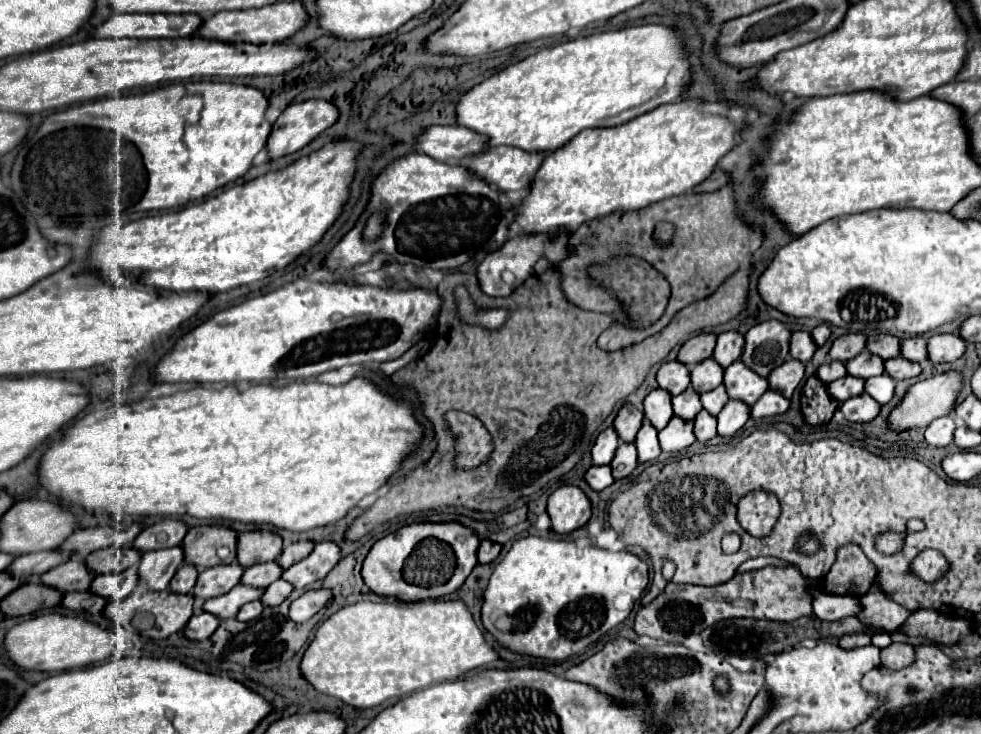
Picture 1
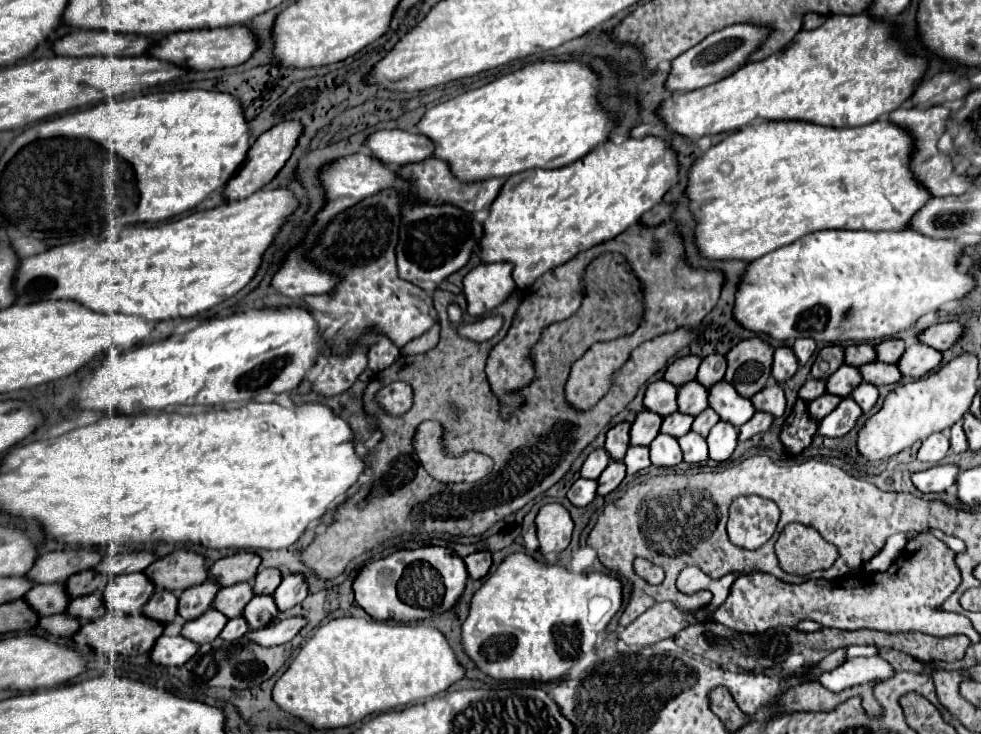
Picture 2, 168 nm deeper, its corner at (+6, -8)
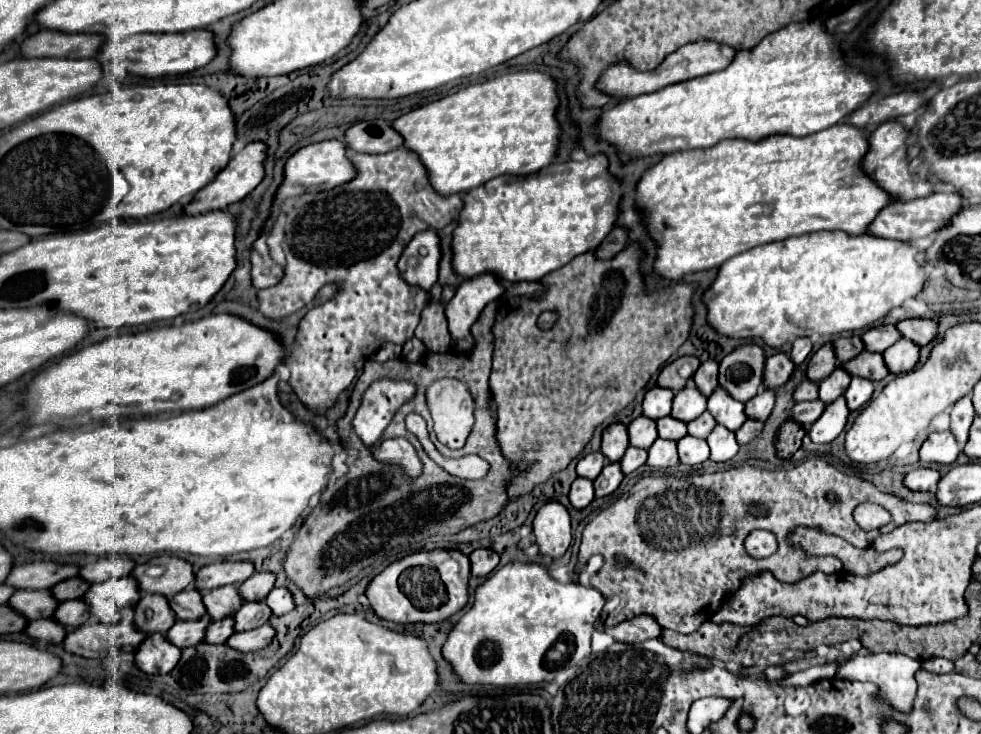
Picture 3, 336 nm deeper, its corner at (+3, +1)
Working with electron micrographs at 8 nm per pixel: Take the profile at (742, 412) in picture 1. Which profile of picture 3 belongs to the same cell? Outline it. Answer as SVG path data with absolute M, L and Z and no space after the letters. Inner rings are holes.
M716 425L714 431L706 437L710 447L710 459L716 463L726 463L738 453L738 443L734 439L734 433L726 427Z

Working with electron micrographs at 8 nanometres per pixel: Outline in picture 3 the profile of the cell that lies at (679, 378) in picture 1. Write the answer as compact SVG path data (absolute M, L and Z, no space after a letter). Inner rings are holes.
M660 387L648 389L644 397L644 415L654 421L664 415L670 415L672 399L674 399L674 393L670 393L668 389L660 389Z

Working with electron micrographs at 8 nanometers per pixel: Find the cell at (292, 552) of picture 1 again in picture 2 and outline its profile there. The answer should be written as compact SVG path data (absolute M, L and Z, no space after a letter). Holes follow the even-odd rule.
M263 568L259 570L257 578L255 578L255 594L273 594L277 590L277 586L281 584L281 570L277 568Z

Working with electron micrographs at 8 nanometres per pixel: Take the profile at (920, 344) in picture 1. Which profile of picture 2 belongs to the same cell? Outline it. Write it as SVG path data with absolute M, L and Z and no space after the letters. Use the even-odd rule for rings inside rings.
M885 340L877 346L877 356L881 362L887 362L887 364L897 364L899 358L903 356L905 352L905 342L903 340Z

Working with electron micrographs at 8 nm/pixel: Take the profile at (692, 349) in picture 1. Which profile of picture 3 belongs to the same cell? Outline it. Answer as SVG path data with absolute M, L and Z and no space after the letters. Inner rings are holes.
M680 357L680 359L672 361L670 365L666 365L660 371L660 375L658 375L658 387L666 387L666 389L670 389L674 393L678 393L680 389L684 389L686 383L688 383L688 379L680 377L680 373L678 373L684 363L692 365L692 369L698 369L698 365L700 365L700 361L696 357Z

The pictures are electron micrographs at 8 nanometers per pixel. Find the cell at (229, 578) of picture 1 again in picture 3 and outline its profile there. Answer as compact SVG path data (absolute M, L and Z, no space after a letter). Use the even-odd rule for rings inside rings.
M196 587L180 591L180 595L174 595L168 603L178 621L196 621L206 615L202 605L202 595L196 591Z

